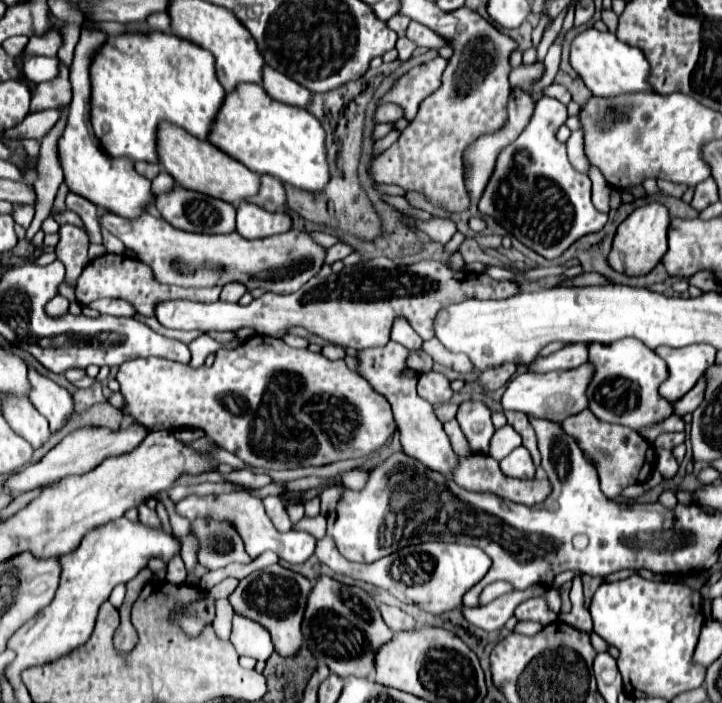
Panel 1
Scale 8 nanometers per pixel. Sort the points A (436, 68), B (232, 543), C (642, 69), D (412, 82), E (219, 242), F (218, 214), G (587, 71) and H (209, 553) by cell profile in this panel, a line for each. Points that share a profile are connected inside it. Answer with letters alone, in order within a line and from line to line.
A D
B H
C G
E
F

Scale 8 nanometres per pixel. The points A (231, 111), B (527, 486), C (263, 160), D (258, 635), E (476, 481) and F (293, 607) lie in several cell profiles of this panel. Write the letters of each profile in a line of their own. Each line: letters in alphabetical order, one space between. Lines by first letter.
A C
B E
D
F

